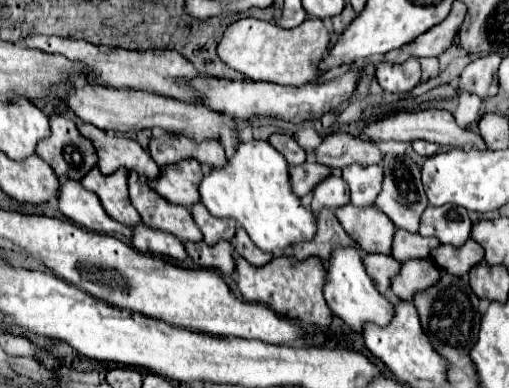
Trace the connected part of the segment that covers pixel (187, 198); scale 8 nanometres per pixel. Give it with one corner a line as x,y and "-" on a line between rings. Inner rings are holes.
193,159
179,161
177,165
167,165
161,169
161,177
147,181
161,197
169,203
191,207
201,201
199,183
201,183
201,163

